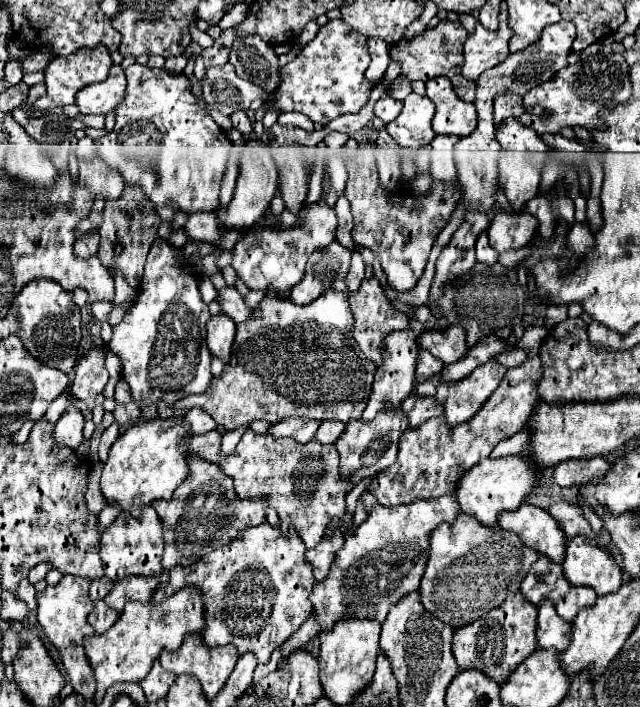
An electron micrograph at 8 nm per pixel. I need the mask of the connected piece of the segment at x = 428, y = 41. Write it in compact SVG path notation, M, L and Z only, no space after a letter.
M444 20L440 22L434 30L424 30L424 34L416 36L414 40L400 40L400 44L390 46L390 56L400 62L402 68L402 76L406 76L408 80L422 80L428 82L436 76L444 76L448 80L452 80L452 86L456 90L456 96L464 102L474 102L474 90L476 90L476 82L474 80L464 80L462 76L462 64L464 64L464 56L462 56L462 48L464 42L468 38L468 32L464 30L464 26L460 22L450 22Z

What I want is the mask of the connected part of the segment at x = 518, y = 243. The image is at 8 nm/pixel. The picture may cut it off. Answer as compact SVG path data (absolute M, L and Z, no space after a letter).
M500 210L494 214L494 220L488 228L490 246L496 252L518 250L532 240L532 236L536 234L536 228L538 228L538 220L532 214L528 212L506 214Z

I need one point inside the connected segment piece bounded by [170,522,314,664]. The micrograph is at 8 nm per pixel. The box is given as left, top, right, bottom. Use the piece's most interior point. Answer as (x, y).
(256, 589)

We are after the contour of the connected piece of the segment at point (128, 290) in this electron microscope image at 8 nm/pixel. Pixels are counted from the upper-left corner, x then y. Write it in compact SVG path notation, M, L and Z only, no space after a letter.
M110 268L110 272L112 272L112 278L114 278L114 286L116 286L114 304L116 304L116 306L126 306L136 292L134 292L134 288L124 280L124 276L120 276L120 272L116 272L116 270L112 270L112 268Z

